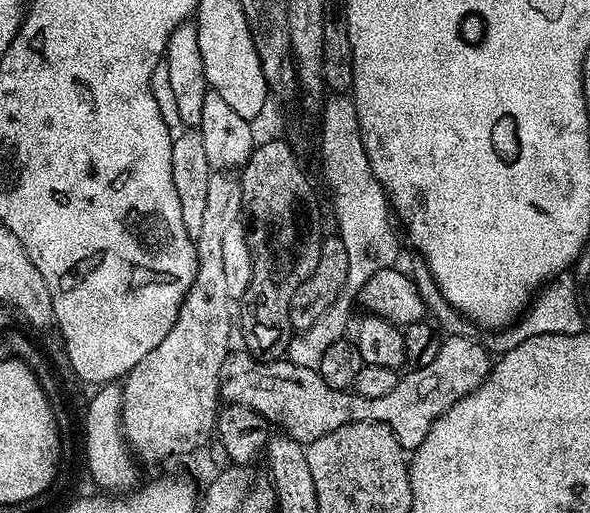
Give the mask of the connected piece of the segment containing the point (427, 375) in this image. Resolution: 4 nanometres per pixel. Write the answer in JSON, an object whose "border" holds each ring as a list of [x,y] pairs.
{"border":[[[468,334],[449,335],[442,338],[439,353],[435,353],[435,361],[431,361],[431,365],[406,370],[404,372],[406,375],[402,374],[398,378],[395,389],[391,389],[391,393],[383,393],[383,397],[363,397],[349,389],[337,390],[332,383],[320,375],[316,366],[293,363],[288,357],[281,357],[281,359],[273,357],[266,361],[264,358],[254,357],[249,353],[242,353],[243,355],[230,353],[225,356],[225,364],[221,366],[220,398],[226,404],[242,403],[243,406],[250,407],[252,411],[260,411],[266,420],[272,424],[278,423],[281,426],[278,428],[282,432],[292,435],[293,440],[302,445],[319,441],[319,437],[343,425],[382,423],[391,428],[406,452],[412,453],[419,445],[423,445],[423,441],[431,427],[435,425],[437,418],[447,409],[451,409],[455,401],[467,397],[476,387],[480,387],[482,381],[489,376],[491,358],[489,359],[483,344],[469,338]]]}

